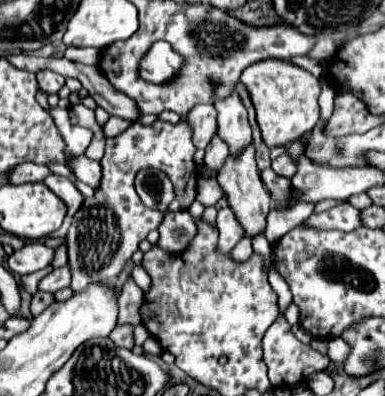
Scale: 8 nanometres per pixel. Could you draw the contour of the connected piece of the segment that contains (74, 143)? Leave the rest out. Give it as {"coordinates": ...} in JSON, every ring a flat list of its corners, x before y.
{"coordinates":[[50,108,48,110,50,116,54,118,64,142,66,142,66,152,68,154,74,154,74,156,80,156,84,154,84,150,88,148,90,140,92,140,92,132,86,130,86,128,80,128,80,126,74,126,68,118,68,110,62,110,62,108]]}

